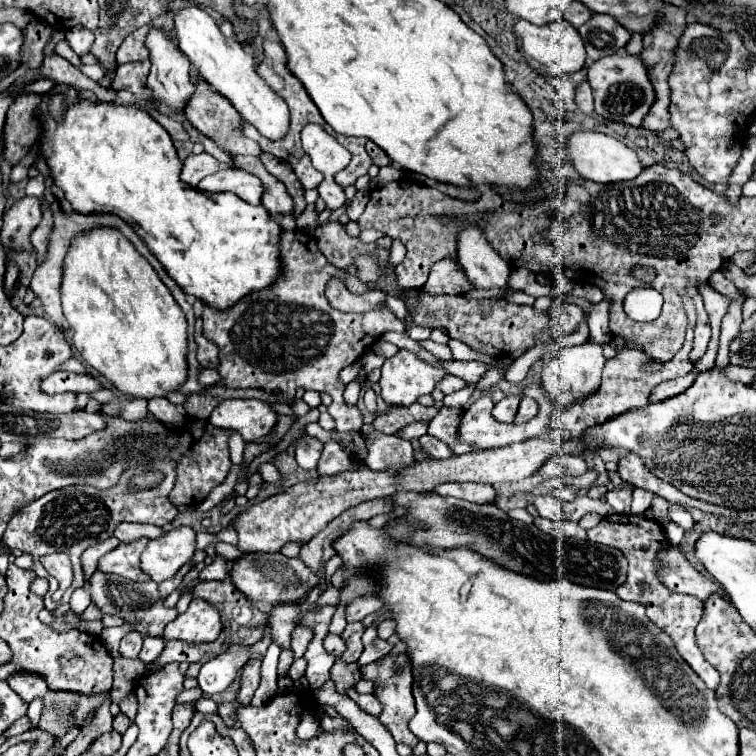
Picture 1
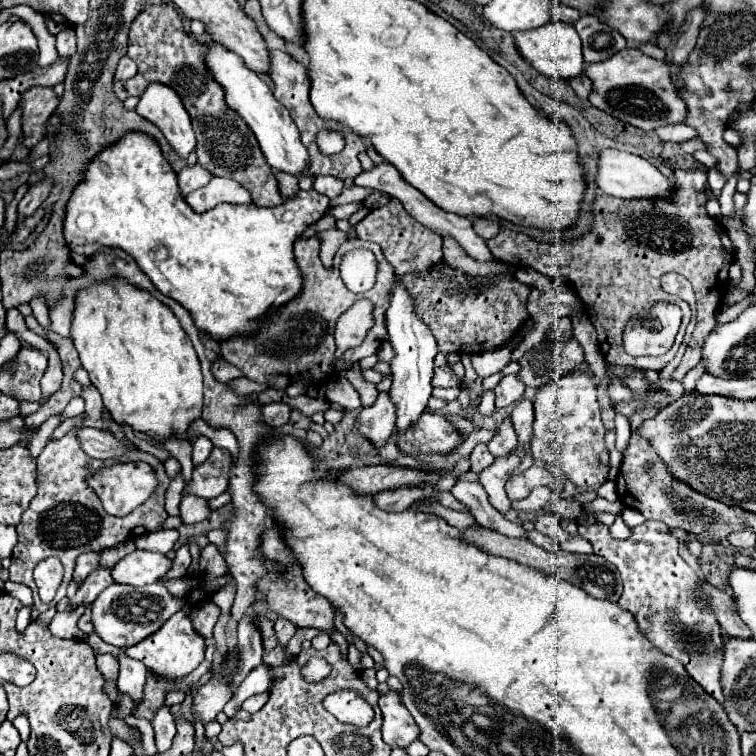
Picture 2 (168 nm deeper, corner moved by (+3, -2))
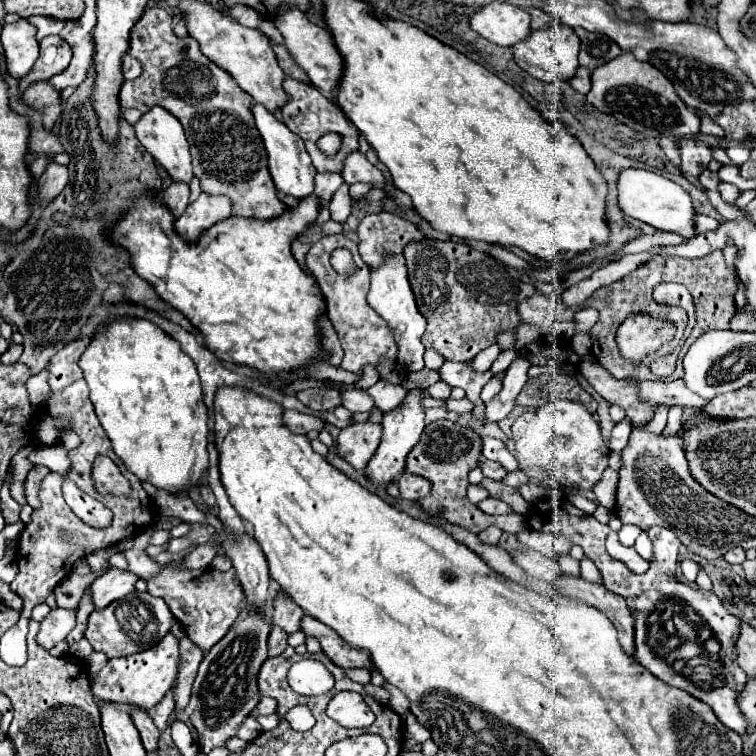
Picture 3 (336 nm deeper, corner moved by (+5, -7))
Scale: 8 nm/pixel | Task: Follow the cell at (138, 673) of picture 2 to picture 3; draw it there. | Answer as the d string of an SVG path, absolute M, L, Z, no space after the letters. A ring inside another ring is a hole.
M129 705L129 715L135 723L135 727L139 729L141 733L141 741L143 741L143 747L147 751L153 751L157 747L157 739L159 739L159 729L155 727L153 719L149 717L149 713L145 709L137 709L135 705Z

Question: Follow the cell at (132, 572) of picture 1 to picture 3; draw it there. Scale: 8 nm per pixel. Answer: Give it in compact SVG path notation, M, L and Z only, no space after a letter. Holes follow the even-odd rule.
M63 607L51 609L51 613L41 621L37 643L45 649L55 647L75 627L75 615L77 615L77 609L63 609Z

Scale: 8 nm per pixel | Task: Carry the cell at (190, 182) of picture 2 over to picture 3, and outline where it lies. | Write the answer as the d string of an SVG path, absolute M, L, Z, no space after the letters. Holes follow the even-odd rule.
M171 183L171 187L167 187L163 193L163 201L175 213L175 217L181 217L185 207L189 205L189 195L191 191L187 183Z

